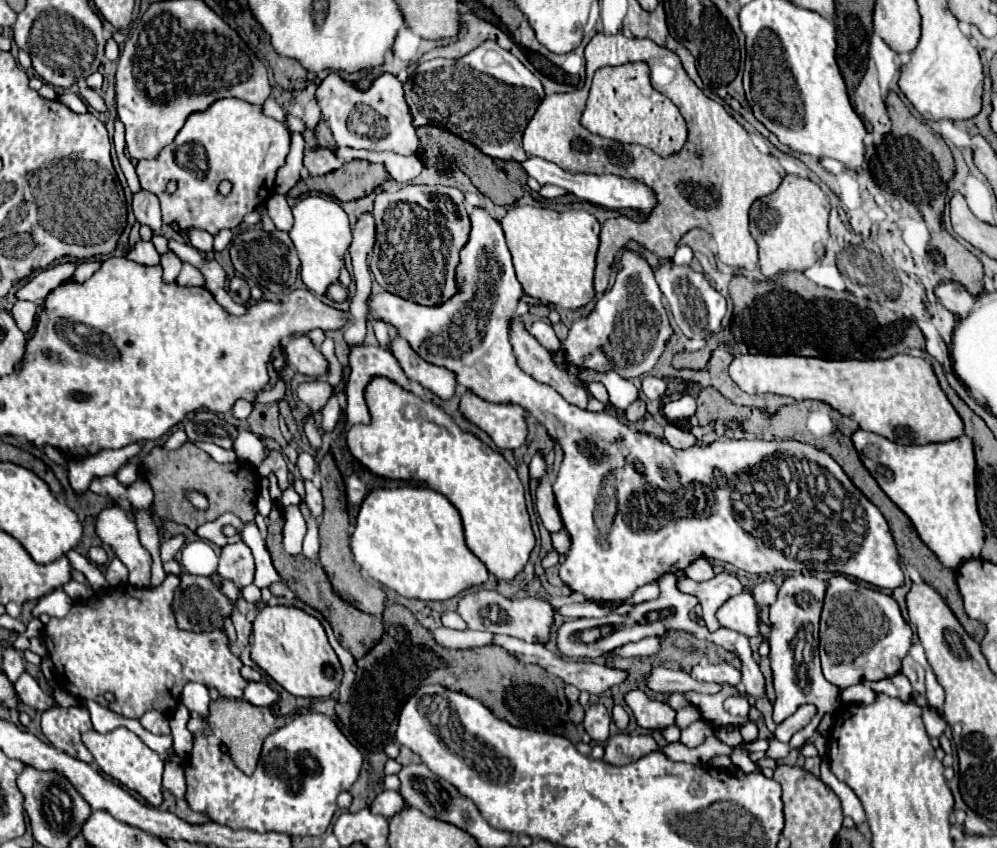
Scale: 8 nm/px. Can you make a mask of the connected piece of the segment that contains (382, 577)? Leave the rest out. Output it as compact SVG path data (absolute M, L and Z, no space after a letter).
M402 486L372 490L356 516L350 548L360 570L406 598L448 600L488 578L486 566L468 550L458 510L430 488Z

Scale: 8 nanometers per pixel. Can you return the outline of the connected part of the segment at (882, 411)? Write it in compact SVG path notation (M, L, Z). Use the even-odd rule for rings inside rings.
M898 354L888 360L822 360L822 358L800 358L800 356L736 356L730 364L730 378L748 394L772 392L790 396L794 400L820 400L830 404L840 414L856 420L862 430L880 434L896 444L930 444L950 442L964 434L964 424L954 406L942 392L932 366L918 356Z

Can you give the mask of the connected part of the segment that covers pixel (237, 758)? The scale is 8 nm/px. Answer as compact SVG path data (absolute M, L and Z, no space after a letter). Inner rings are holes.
M218 698L210 704L210 718L208 724L216 730L218 738L228 746L228 754L234 760L234 764L244 772L244 774L252 774L262 750L262 742L268 734L272 734L274 730L282 728L290 718L284 716L272 716L270 708L260 708L260 706L252 706L246 700L228 700L228 698Z

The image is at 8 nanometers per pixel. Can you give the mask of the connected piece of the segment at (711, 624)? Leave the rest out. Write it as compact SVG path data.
M676 572L678 576L678 590L686 592L686 594L696 594L696 598L700 600L703 610L703 620L706 627L711 631L720 628L718 620L716 620L716 610L732 596L740 594L744 590L744 586L738 582L736 576L732 574L718 574L712 580L706 582L694 582L686 576L686 572Z

